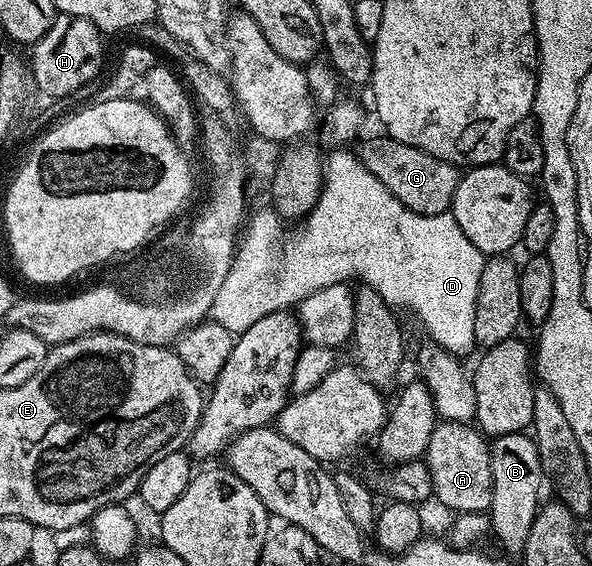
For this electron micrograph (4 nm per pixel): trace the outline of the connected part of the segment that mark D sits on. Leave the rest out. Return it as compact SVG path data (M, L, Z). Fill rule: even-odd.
M339 146L331 150L331 153L329 151L326 153L323 191L319 194L319 201L315 203L314 208L306 217L305 223L307 225L304 228L299 228L296 232L291 232L287 237L283 237L283 228L279 225L281 217L274 207L259 208L252 216L250 213L235 250L233 266L229 266L229 274L225 277L225 282L221 282L221 290L217 290L217 294L213 298L210 319L214 323L225 326L225 330L238 334L249 330L249 326L253 326L253 322L261 322L261 318L265 318L269 314L294 309L302 300L309 298L309 294L317 294L317 290L325 290L325 286L349 282L353 276L356 276L356 281L377 290L377 294L381 294L381 298L385 298L385 302L390 304L392 308L396 310L408 308L423 323L424 330L431 335L428 336L430 343L436 344L439 348L444 348L453 356L466 358L471 351L476 351L477 348L473 332L473 318L477 314L477 290L481 286L481 270L485 259L483 252L477 250L477 246L473 246L473 242L469 242L469 238L465 238L465 234L461 234L461 226L457 226L457 222L451 217L450 211L442 212L436 216L426 216L409 210L409 206L405 206L397 197L389 194L389 190L385 190L385 185L377 177L369 174L369 170L363 165L363 161L359 159L354 151L347 151L351 150Z

